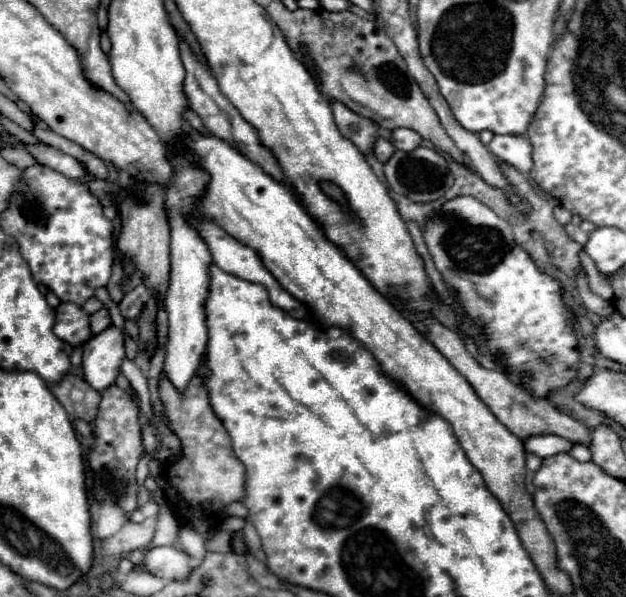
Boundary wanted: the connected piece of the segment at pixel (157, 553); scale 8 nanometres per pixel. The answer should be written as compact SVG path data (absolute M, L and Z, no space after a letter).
M152 547L152 549L148 549L144 553L142 563L136 565L136 567L146 569L148 573L152 573L156 577L162 577L162 579L178 579L178 581L180 579L186 579L188 573L192 571L190 569L190 557L186 553L182 553L180 549L176 549L176 547Z

